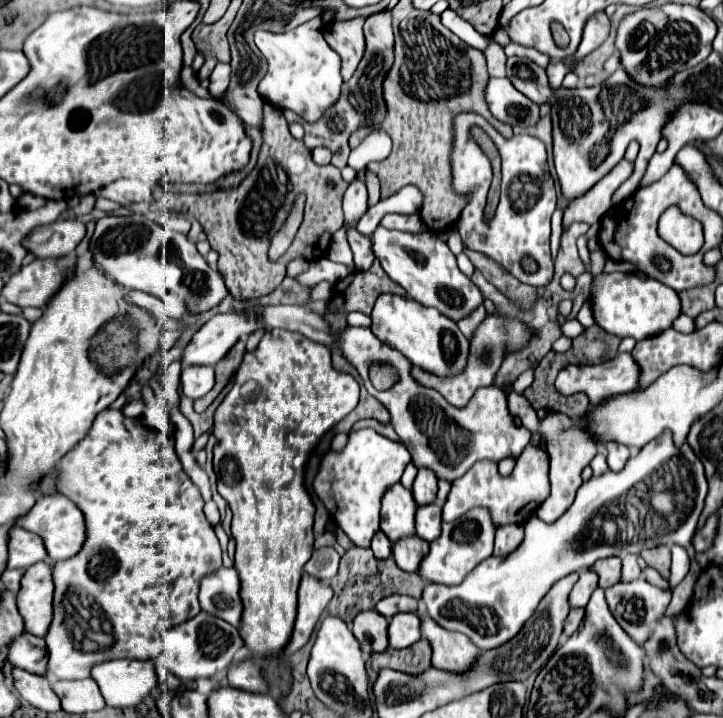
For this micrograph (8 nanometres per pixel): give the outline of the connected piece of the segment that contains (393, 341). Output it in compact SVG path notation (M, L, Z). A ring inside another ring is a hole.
M391 293L379 295L371 313L371 331L379 341L403 353L413 365L425 367L425 371L433 371L435 375L455 375L461 371L461 367L465 367L469 341L459 331L457 323L445 317L441 311L425 307L409 297Z

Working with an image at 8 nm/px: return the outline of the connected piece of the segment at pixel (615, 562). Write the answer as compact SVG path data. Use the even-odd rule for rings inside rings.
M619 557L599 559L597 563L593 563L591 571L595 571L599 575L599 587L607 589L607 587L619 583L619 577L621 577L621 559Z

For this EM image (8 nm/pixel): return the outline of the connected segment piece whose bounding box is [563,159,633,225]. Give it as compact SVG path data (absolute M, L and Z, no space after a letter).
M623 159L621 163L617 163L585 195L579 195L579 197L567 201L563 223L565 225L569 225L573 221L587 223L587 225L599 223L607 215L607 211L613 207L613 201L611 201L613 193L621 187L621 183L625 183L631 177L631 173L633 173L633 161Z

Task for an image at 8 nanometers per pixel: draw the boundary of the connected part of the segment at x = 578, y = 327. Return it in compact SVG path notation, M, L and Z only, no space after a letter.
M567 319L561 326L563 335L571 339L583 333L584 329L585 328L576 319Z

